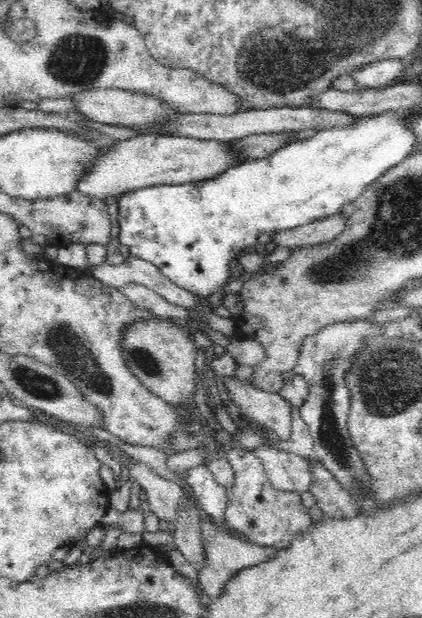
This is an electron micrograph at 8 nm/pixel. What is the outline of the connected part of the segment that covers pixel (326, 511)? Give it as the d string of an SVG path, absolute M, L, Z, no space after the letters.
M311 457L312 486L310 492L317 500L316 506L328 519L350 519L355 512L359 512L359 504L351 494L327 472L317 457Z

